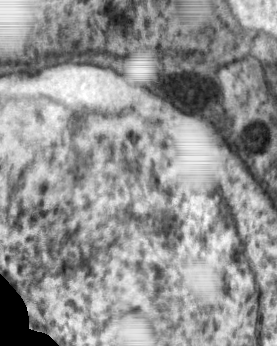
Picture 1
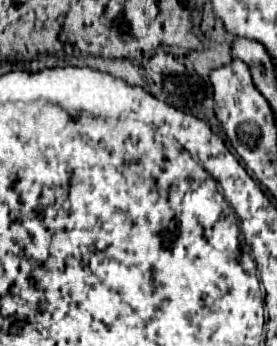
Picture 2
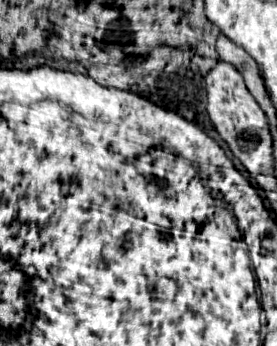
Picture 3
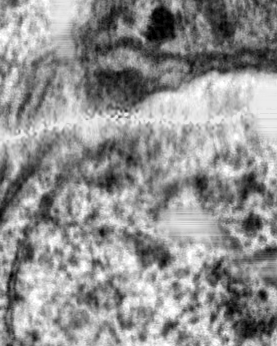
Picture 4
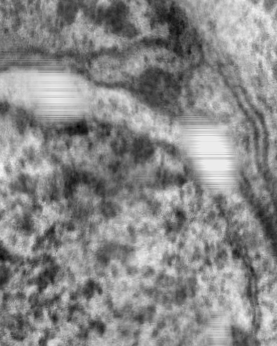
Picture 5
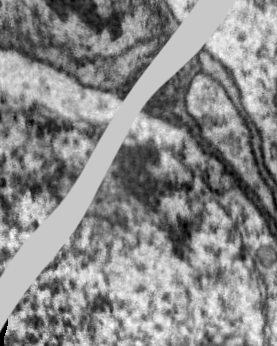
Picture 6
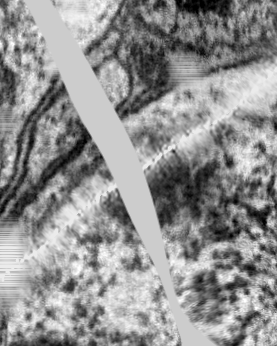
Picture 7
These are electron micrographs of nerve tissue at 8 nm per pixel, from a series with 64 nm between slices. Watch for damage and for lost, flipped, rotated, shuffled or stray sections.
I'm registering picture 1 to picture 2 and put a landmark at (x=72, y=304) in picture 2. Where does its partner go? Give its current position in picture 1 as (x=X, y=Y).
(x=68, y=303)

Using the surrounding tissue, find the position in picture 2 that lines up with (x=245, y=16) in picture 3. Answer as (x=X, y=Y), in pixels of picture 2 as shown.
(x=251, y=19)

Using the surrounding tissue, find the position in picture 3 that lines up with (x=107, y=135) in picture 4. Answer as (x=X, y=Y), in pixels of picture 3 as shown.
(x=158, y=139)

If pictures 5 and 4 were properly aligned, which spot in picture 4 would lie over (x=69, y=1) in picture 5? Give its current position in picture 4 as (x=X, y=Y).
(x=212, y=4)

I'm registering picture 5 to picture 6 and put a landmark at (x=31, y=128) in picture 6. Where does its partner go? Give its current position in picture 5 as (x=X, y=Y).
(x=47, y=133)

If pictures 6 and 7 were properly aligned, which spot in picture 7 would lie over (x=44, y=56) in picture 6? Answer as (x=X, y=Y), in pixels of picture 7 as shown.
(x=234, y=57)

